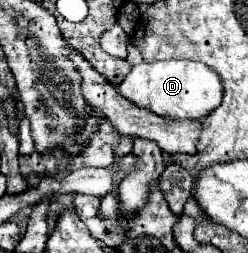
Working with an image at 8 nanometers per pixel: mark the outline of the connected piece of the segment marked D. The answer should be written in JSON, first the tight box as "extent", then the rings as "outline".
{"extent":[118,61,222,121],"outline":[[[160,61],[160,63],[140,63],[134,65],[126,79],[118,85],[122,97],[132,101],[138,107],[154,111],[156,115],[172,117],[172,119],[196,119],[202,121],[208,113],[212,113],[222,103],[222,83],[220,77],[198,61]]]}

